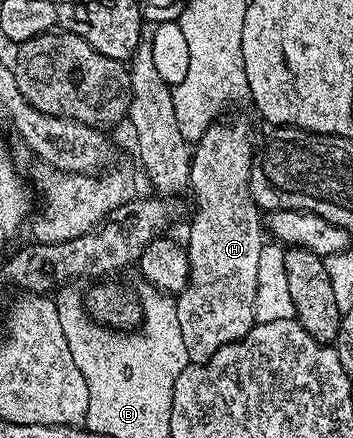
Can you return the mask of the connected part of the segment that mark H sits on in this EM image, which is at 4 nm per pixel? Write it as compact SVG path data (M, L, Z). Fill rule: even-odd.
M221 117L208 126L192 150L188 185L191 193L196 193L196 215L192 218L192 227L188 230L188 244L186 243L189 260L188 283L178 294L175 303L182 344L186 344L186 352L193 363L207 361L223 345L238 341L257 324L258 256L262 256L262 248L266 244L266 230L262 225L261 211L248 191L254 161L252 134L246 123L228 117Z

